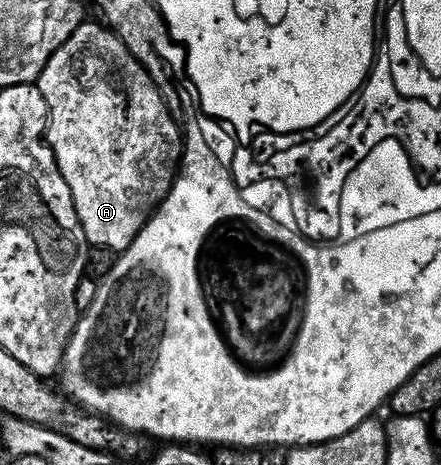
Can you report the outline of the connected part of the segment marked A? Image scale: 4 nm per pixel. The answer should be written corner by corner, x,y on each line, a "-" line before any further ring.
87,21
76,31
75,36
51,58
51,64
45,68
43,76
37,80
37,86
39,92
45,97
47,108
51,110
51,118
47,124
47,141
54,149
55,163
61,169
61,173
73,193
75,208
87,234
87,242
95,249
108,247
109,250
115,251
114,253
128,251
135,238
142,233
149,216
175,186
175,180
181,171
181,160
185,150
185,139
181,134
181,127
175,124
176,116
167,108
167,100
164,99
163,92
159,90
159,84
155,82
155,78
150,72
139,63
139,59
133,55
131,50
119,40
114,31
106,26
98,27
97,24

